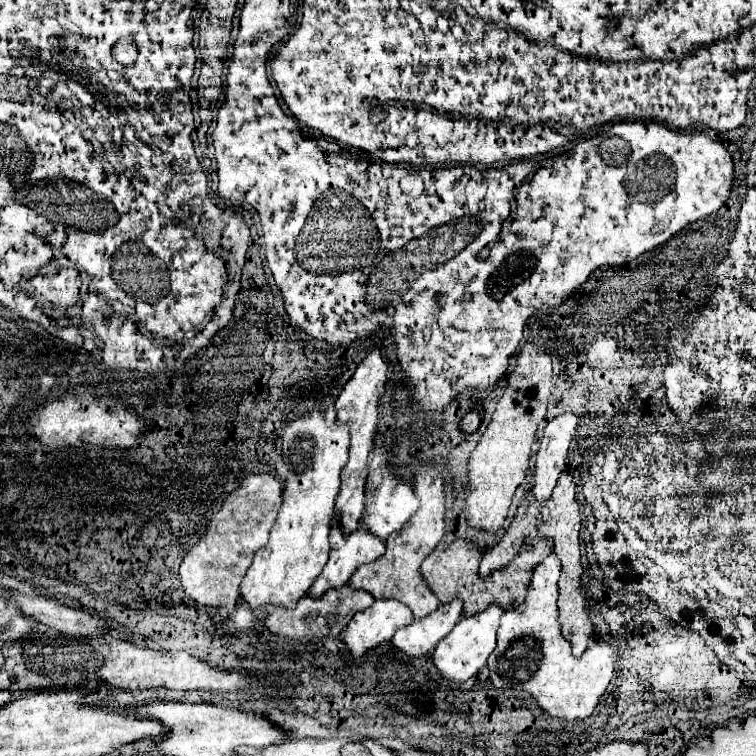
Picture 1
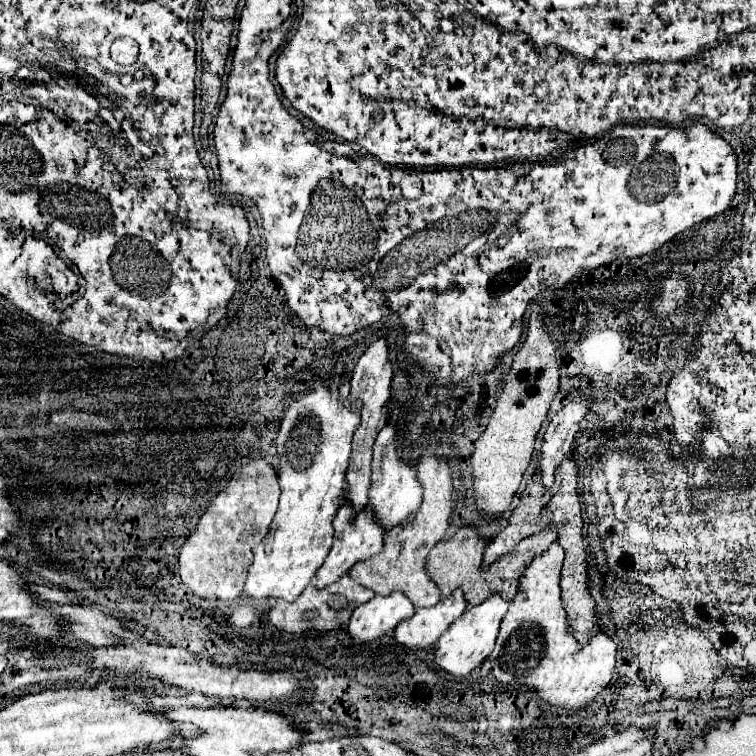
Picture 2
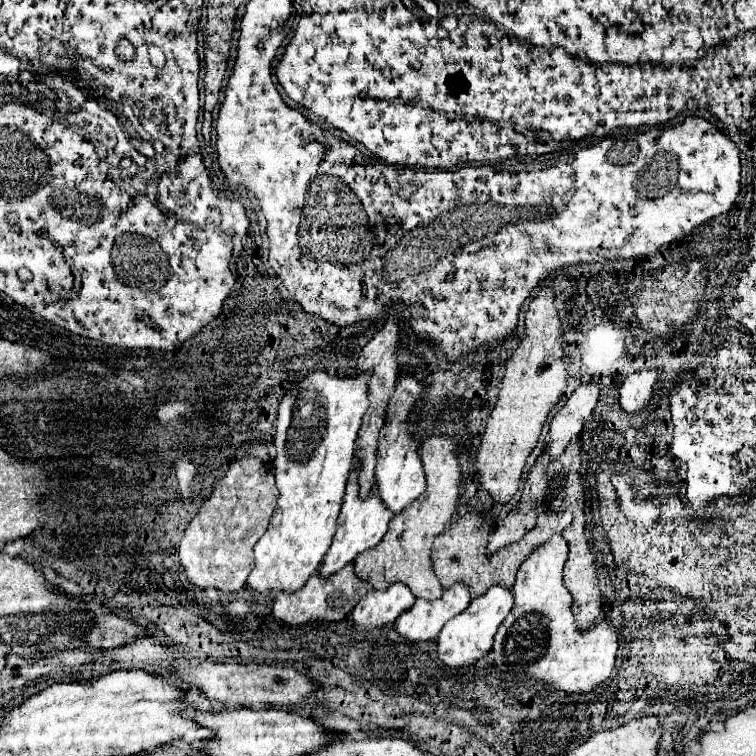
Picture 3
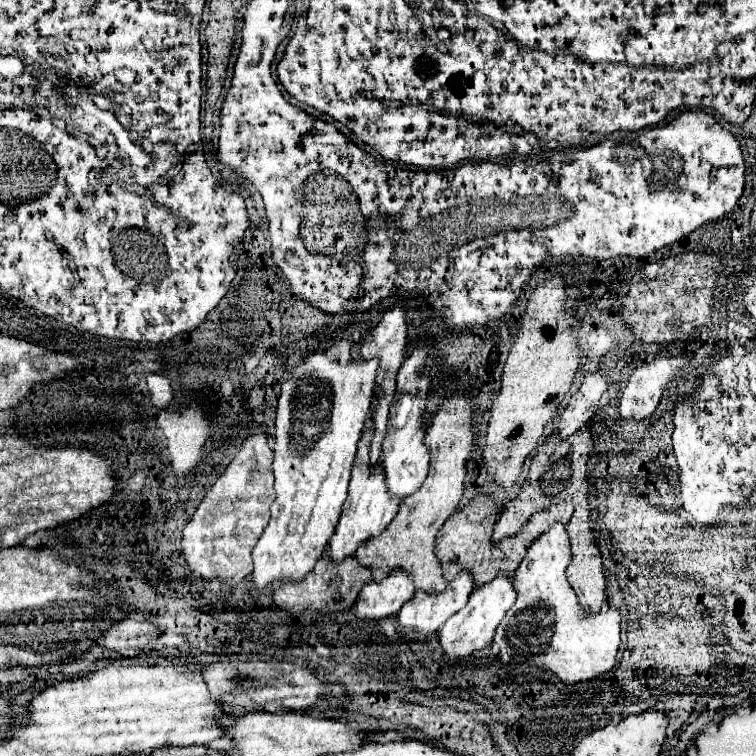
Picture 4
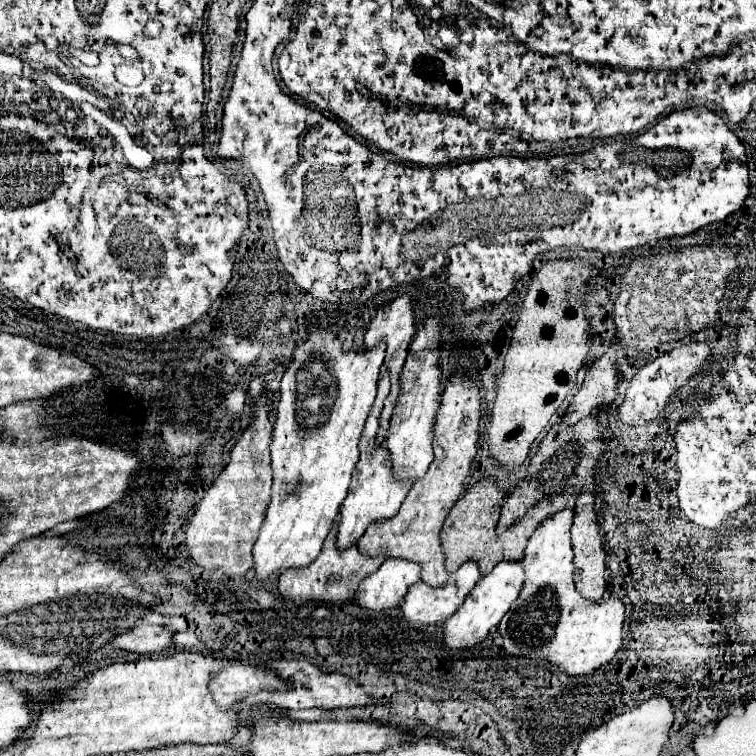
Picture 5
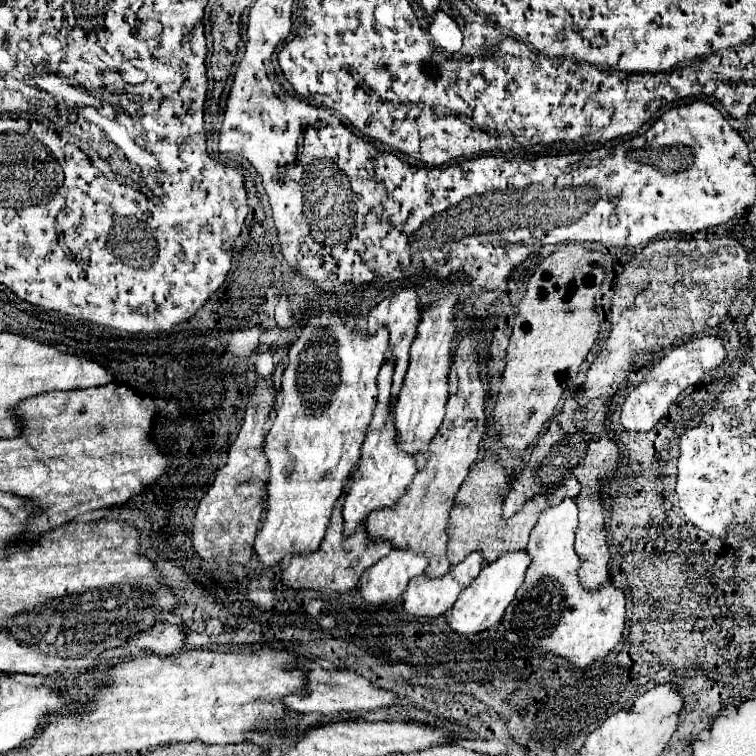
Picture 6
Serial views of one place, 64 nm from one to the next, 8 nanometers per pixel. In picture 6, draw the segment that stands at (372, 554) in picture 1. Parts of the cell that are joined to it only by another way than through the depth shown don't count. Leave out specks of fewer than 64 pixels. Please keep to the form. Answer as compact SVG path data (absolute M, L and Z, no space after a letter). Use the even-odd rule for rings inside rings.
M388 358L378 374L378 404L374 410L374 418L368 426L366 440L362 444L362 458L358 470L354 470L354 480L350 484L350 492L344 498L344 534L352 534L358 522L366 520L366 516L376 508L390 508L402 494L404 488L410 484L416 464L412 464L412 456L404 456L400 448L396 448L396 428L392 428L392 374L394 374L394 360Z

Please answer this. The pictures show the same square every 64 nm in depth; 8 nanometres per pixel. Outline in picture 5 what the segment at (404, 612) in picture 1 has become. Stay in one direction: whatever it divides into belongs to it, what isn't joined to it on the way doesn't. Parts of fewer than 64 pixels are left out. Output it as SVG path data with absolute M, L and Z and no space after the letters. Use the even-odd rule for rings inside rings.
M388 558L374 574L368 574L356 592L356 604L368 610L398 606L408 586L420 580L420 564L404 558Z

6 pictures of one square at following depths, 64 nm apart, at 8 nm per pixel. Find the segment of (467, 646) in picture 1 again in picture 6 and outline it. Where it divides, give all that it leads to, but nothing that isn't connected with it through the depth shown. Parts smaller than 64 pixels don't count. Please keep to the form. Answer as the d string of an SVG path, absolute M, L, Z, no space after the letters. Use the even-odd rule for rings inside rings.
M516 550L516 552L506 552L492 564L484 564L482 572L476 576L476 580L472 580L470 588L464 588L464 592L460 592L454 608L450 610L448 622L452 630L458 634L476 634L500 622L506 606L512 602L516 590L524 582L524 574L528 570L530 560L532 558L528 558L526 550Z

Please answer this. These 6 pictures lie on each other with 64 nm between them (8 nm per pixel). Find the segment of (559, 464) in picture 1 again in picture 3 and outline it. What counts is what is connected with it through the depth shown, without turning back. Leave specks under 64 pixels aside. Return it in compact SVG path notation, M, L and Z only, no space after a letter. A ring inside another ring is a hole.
M598 384L580 386L564 404L564 408L552 418L548 432L548 452L552 458L560 456L566 444L582 432L584 422L592 416L592 410L598 402L600 388Z

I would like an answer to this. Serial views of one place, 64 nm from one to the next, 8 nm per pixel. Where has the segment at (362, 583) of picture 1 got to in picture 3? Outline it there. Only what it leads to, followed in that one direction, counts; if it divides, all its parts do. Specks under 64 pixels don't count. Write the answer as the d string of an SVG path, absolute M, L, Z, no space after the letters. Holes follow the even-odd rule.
M434 434L428 440L422 442L422 462L426 470L426 492L420 496L420 500L414 500L400 516L394 516L390 520L388 532L384 534L384 540L376 548L370 548L368 552L362 552L354 560L354 570L360 578L368 580L374 588L386 588L392 582L404 582L414 596L434 600L442 596L442 584L436 580L436 574L432 572L432 542L434 538L446 530L452 514L456 512L456 504L460 498L460 454L462 446L456 436L450 434Z

